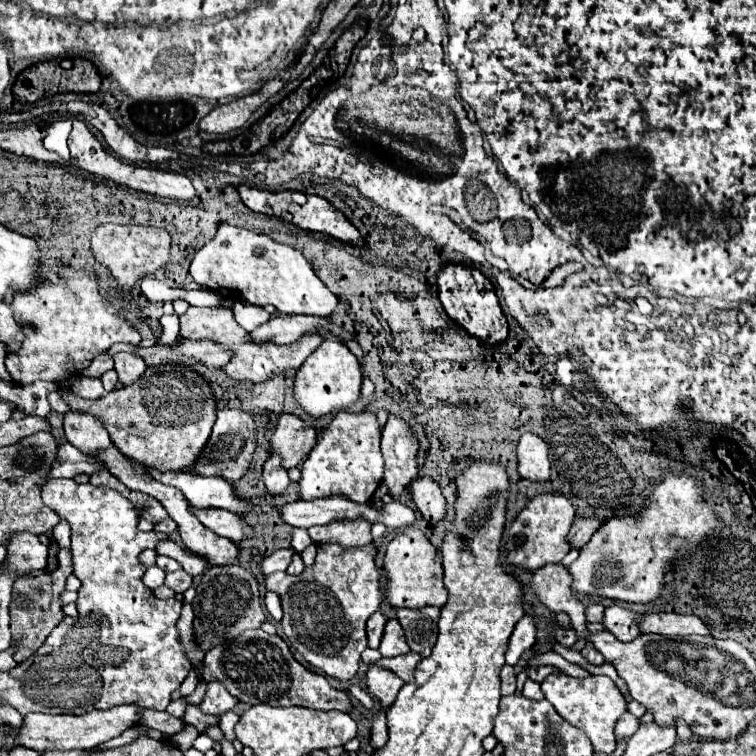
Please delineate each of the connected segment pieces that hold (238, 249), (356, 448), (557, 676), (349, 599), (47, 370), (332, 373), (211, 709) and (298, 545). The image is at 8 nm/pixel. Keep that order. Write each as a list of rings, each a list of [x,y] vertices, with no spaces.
[[[226,223],[220,225],[216,237],[196,253],[190,265],[190,275],[196,283],[222,297],[260,307],[274,305],[284,315],[314,315],[328,319],[338,305],[338,297],[316,277],[302,251],[278,243],[264,233]]]
[[[340,411],[320,433],[320,439],[302,465],[300,493],[302,499],[346,495],[357,503],[367,503],[382,483],[384,459],[380,453],[380,423],[374,413]]]
[[[556,671],[556,673],[550,673],[542,681],[542,691],[544,691],[546,699],[554,705],[554,709],[562,715],[562,719],[566,719],[570,725],[582,729],[590,737],[594,751],[610,755],[616,749],[614,725],[616,725],[618,717],[626,711],[626,701],[620,695],[620,691],[612,679],[608,679],[604,675],[590,675],[586,679],[574,679],[574,677],[568,677],[568,675]]]
[[[320,543],[312,567],[306,567],[300,575],[272,573],[266,577],[266,589],[282,597],[282,629],[290,645],[312,667],[340,681],[348,681],[358,673],[360,653],[368,647],[366,621],[384,601],[374,545],[348,549],[338,543]]]
[[[60,265],[56,283],[42,279],[34,291],[18,291],[12,309],[26,333],[20,349],[6,357],[8,373],[18,385],[28,385],[40,379],[56,383],[66,375],[78,375],[110,345],[120,341],[140,343],[142,339],[140,333],[114,311],[94,269],[76,271],[70,265]]]
[[[328,337],[322,341],[322,345],[306,359],[306,363],[296,373],[296,385],[294,385],[294,397],[296,401],[312,415],[322,417],[330,413],[332,409],[348,409],[358,397],[360,397],[360,385],[362,385],[362,367],[350,349],[334,339]]]
[[[208,683],[204,701],[200,703],[200,709],[210,715],[222,715],[226,711],[232,711],[238,703],[240,701],[236,697],[232,697],[226,691],[226,687],[222,687],[222,683]]]
[[[294,529],[294,533],[292,533],[292,547],[300,553],[300,551],[304,551],[308,545],[312,545],[312,539],[310,539],[308,531],[306,531],[306,529]]]

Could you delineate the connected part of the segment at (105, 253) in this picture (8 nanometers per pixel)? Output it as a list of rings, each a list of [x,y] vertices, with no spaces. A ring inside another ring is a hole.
[[[100,225],[92,233],[92,251],[98,263],[108,265],[118,285],[134,285],[146,271],[156,271],[170,261],[170,235],[164,229],[144,225]]]

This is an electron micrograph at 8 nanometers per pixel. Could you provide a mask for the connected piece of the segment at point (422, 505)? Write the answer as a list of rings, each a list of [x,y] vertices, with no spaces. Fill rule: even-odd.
[[[420,475],[420,477],[412,479],[410,491],[412,491],[412,501],[416,503],[418,511],[422,513],[422,517],[430,525],[436,525],[438,521],[444,519],[444,515],[446,515],[446,499],[442,497],[440,485],[432,477]]]

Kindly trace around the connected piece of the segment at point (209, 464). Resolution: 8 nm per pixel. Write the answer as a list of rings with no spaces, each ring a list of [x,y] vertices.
[[[222,409],[218,411],[218,419],[214,423],[210,441],[206,445],[206,449],[202,451],[200,459],[196,461],[192,473],[198,475],[206,475],[206,477],[224,477],[228,481],[238,481],[244,477],[244,473],[248,471],[248,463],[256,451],[256,421],[254,415],[250,415],[244,409]]]

